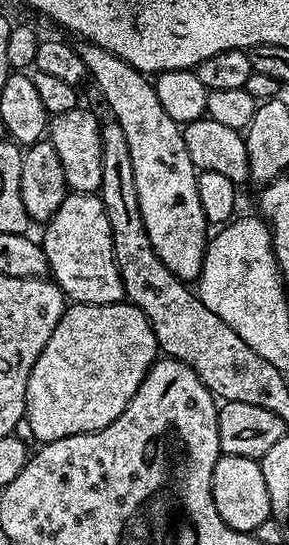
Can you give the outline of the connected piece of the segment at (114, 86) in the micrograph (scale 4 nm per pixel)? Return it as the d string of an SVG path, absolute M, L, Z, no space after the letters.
M89 42L79 43L77 50L89 79L104 94L109 115L118 123L120 130L124 130L124 138L128 138L128 150L132 154L132 170L136 178L136 198L140 202L140 214L144 218L152 250L156 250L160 262L168 266L173 276L183 282L197 281L202 272L202 259L208 243L208 225L204 210L200 206L198 177L188 154L183 125L168 118L164 106L160 106L160 98L156 98L153 83L143 73L137 72L131 64L124 62L124 58L104 50L99 44Z

